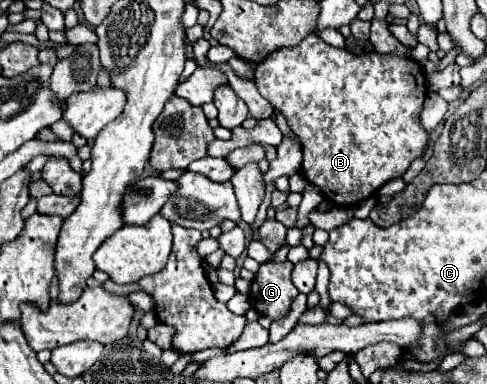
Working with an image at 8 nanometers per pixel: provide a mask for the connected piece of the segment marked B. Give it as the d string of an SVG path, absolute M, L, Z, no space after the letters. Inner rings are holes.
M307 35L297 47L285 47L285 49L277 49L273 51L267 59L263 59L257 69L255 69L255 85L259 89L259 93L273 105L275 111L279 111L285 119L287 119L287 125L293 129L293 133L301 139L301 145L303 145L303 163L301 163L301 171L303 171L303 177L317 185L323 193L323 197L335 205L335 207L349 207L349 205L355 205L359 201L365 201L367 197L371 197L383 183L391 181L391 179L397 179L401 177L411 161L415 157L419 157L425 147L427 147L427 131L421 127L419 123L419 113L423 109L423 101L427 97L427 79L423 75L423 69L421 65L415 61L415 59L405 59L405 57L397 57L397 55L381 55L377 51L371 51L371 53L361 53L361 55L355 55L347 49L337 49L337 47L331 47L327 45L321 37L317 35Z

